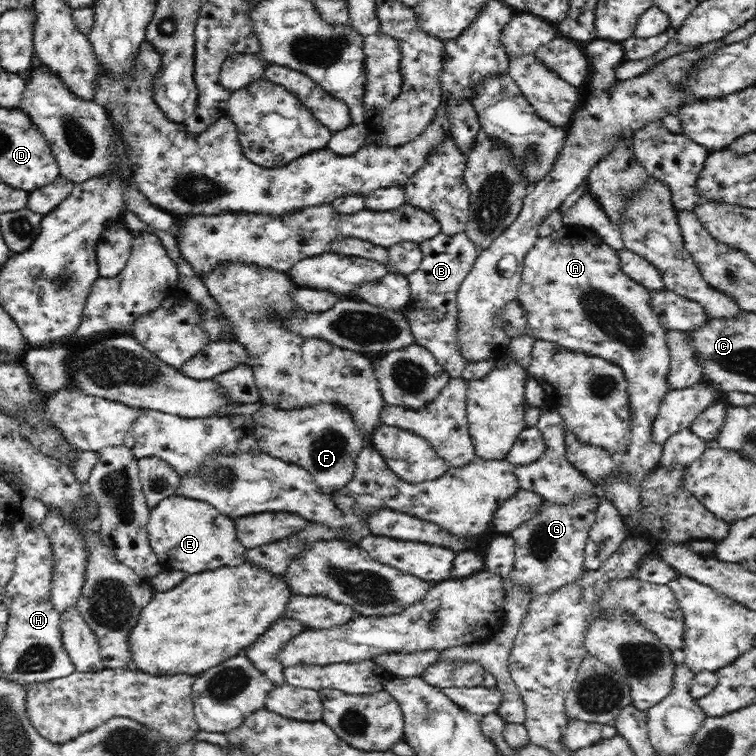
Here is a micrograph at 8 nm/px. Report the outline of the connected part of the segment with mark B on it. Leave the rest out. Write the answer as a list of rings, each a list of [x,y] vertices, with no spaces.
[[[466,231],[454,234],[441,232],[437,238],[420,241],[419,247],[421,261],[419,267],[407,275],[410,294],[403,310],[411,320],[416,343],[432,352],[451,378],[458,378],[468,360],[464,357],[458,340],[457,292],[481,249]]]

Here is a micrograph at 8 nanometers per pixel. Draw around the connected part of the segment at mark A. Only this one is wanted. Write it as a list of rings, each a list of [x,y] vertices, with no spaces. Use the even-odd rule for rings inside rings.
[[[565,225],[550,236],[537,239],[528,250],[523,260],[523,271],[517,297],[522,301],[528,317],[528,333],[534,339],[551,340],[565,348],[576,352],[584,352],[592,356],[601,356],[606,360],[618,363],[627,380],[629,409],[631,421],[624,435],[623,448],[609,449],[602,445],[588,444],[580,440],[574,431],[564,427],[563,445],[564,454],[568,462],[575,466],[585,476],[592,479],[606,477],[604,488],[605,496],[612,501],[620,511],[624,522],[636,517],[639,503],[637,484],[635,483],[644,471],[660,463],[663,454],[663,445],[656,441],[652,426],[659,411],[659,402],[666,391],[671,387],[668,382],[670,372],[669,353],[665,343],[666,328],[660,321],[660,315],[655,311],[655,294],[643,284],[629,277],[622,269],[620,251],[606,244],[596,231],[582,225]],[[614,469],[630,471],[630,482],[609,482],[608,472]]]

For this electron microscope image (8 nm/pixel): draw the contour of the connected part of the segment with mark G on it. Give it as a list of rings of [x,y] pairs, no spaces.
[[[584,491],[567,503],[544,501],[534,515],[505,535],[514,540],[515,570],[513,578],[533,590],[532,596],[552,592],[570,584],[584,572],[583,555],[587,534],[597,518],[602,494]]]

